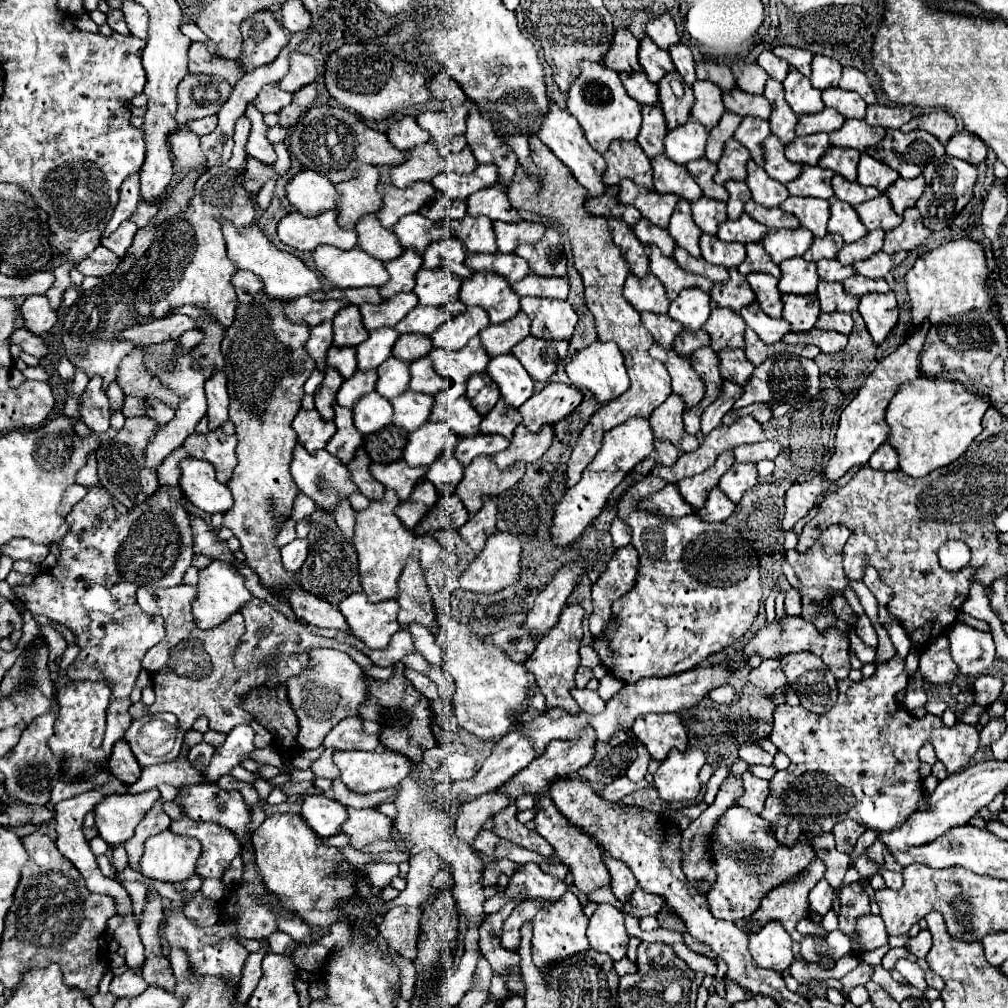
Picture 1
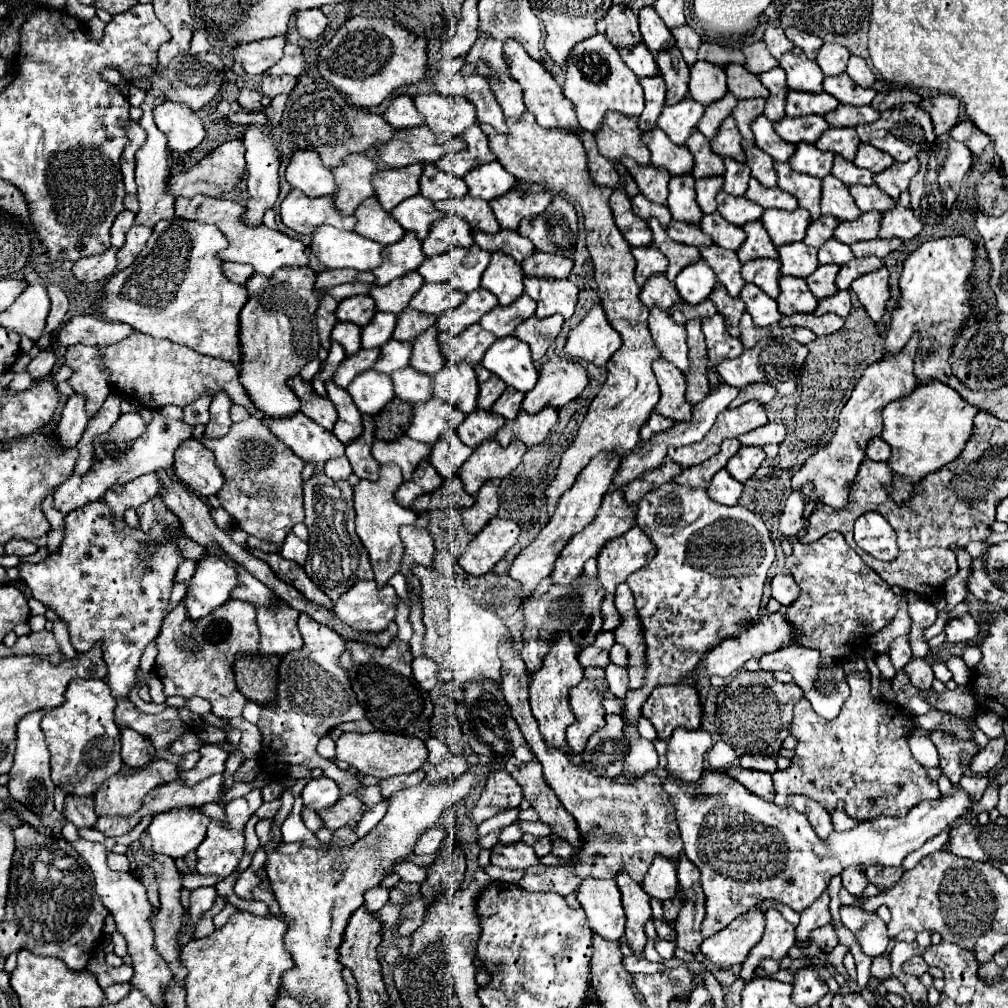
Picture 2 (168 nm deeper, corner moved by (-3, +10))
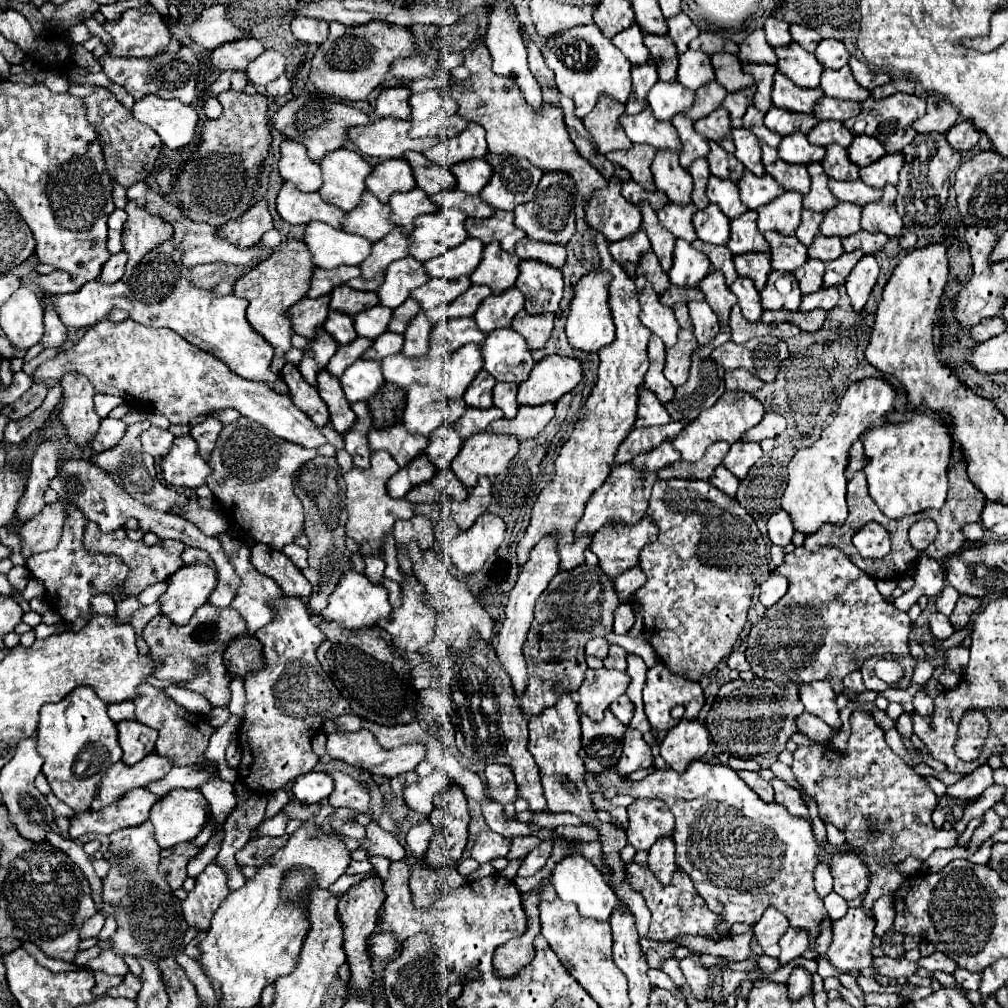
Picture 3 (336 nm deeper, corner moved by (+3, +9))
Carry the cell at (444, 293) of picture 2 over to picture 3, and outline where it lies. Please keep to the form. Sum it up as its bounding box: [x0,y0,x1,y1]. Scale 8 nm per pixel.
[410,275,472,311]

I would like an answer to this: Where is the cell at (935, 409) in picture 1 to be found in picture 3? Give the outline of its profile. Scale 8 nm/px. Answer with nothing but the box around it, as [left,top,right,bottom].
[862,415,952,519]

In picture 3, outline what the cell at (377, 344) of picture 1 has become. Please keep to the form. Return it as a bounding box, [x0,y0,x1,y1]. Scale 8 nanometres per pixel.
[354,305,392,339]

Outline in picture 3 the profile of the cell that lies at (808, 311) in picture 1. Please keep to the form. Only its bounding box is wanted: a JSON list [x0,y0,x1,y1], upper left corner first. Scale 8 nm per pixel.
[760,271,802,311]

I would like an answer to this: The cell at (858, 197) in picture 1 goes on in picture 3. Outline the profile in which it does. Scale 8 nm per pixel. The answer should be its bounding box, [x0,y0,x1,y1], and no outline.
[820,143,860,181]

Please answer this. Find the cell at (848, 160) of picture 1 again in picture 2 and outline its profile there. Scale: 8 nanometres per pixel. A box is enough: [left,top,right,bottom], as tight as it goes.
[816,128,860,162]

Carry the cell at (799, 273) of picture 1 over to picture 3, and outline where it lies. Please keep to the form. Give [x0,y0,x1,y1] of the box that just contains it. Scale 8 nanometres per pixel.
[764,231,806,273]

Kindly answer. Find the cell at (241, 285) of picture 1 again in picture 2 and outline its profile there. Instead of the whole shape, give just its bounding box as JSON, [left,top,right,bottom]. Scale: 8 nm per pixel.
[224,262,254,284]

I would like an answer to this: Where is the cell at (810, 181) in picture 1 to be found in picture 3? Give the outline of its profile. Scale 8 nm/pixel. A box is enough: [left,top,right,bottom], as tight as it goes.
[778,133,824,165]

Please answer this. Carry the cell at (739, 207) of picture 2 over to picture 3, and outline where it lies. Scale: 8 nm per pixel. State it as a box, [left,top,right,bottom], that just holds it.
[706,175,746,219]

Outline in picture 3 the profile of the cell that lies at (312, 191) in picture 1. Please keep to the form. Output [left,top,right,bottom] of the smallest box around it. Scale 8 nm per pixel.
[280,139,322,191]

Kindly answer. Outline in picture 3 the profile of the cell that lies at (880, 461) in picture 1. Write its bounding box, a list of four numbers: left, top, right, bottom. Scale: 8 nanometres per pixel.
[848,441,866,473]

